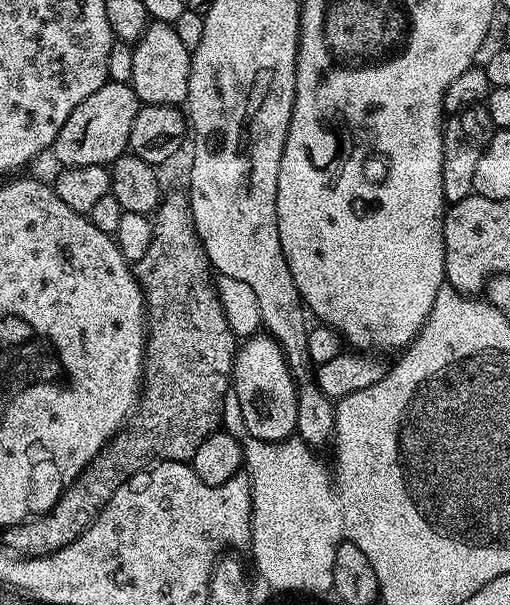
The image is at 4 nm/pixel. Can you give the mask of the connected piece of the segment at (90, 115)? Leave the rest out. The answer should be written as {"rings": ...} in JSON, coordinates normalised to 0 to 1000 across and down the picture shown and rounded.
{"rings":[[[208,136],[184,149],[176,162],[145,175],[145,188],[137,188],[122,215],[114,215],[114,228],[98,246],[100,256],[110,256],[112,268],[125,278],[194,271],[218,274],[233,258],[253,250],[255,208],[263,208],[263,195],[276,177],[257,137]]]}

